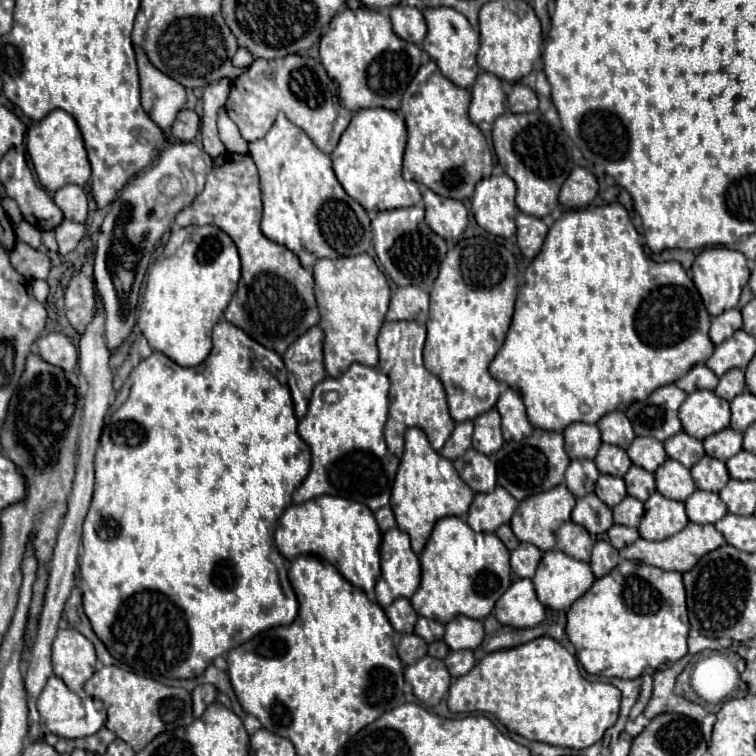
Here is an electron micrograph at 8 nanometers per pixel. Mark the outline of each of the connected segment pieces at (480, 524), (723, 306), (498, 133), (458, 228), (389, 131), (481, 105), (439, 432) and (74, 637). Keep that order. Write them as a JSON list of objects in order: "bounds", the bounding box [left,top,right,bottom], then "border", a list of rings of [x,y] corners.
[{"bounds":[467,486,517,532],"border":[[[497,486],[489,494],[475,494],[467,514],[467,524],[475,532],[495,532],[501,524],[507,524],[517,510],[515,498]]]},{"bounds":[693,248,749,316],"border":[[[705,248],[693,262],[693,282],[695,288],[699,290],[703,304],[711,316],[719,316],[725,310],[731,310],[739,302],[741,288],[749,280],[749,268],[747,268],[747,258],[729,248]]]},{"bounds":[493,112,573,218],"border":[[[541,112],[529,114],[503,114],[493,122],[493,146],[497,140],[497,160],[505,174],[517,184],[517,208],[525,214],[543,218],[553,212],[557,206],[557,196],[567,180],[573,160],[571,160],[571,142],[563,136],[561,126],[549,124]]]},{"bounds":[423,190,467,240],"border":[[[423,190],[425,222],[445,240],[457,238],[467,228],[467,208],[453,198],[439,198],[431,190]]]},{"bounds":[331,108,421,210],"border":[[[365,108],[353,114],[351,124],[343,132],[337,148],[331,152],[333,170],[337,170],[337,180],[345,188],[345,192],[357,200],[365,210],[393,210],[393,208],[405,208],[415,206],[421,202],[421,192],[411,182],[405,182],[401,176],[401,162],[403,162],[403,150],[407,144],[407,128],[405,122],[397,116],[393,110],[383,108]]]},{"bounds":[471,70,507,122],"border":[[[481,70],[471,88],[471,122],[493,122],[499,114],[505,112],[505,100],[507,96],[501,88],[501,80],[495,74]]]},{"bounds":[377,322,455,458],"border":[[[385,322],[377,346],[379,346],[379,368],[389,376],[391,380],[391,390],[389,390],[389,420],[385,424],[385,442],[391,454],[401,458],[403,454],[403,434],[407,428],[417,426],[421,428],[433,450],[441,450],[447,438],[451,436],[451,430],[455,428],[453,418],[449,416],[447,400],[445,400],[445,390],[443,384],[437,376],[427,372],[423,366],[421,350],[425,344],[425,328],[415,324],[415,322]]]},{"bounds":[51,628,97,694],"border":[[[73,628],[57,630],[51,646],[51,666],[55,676],[59,676],[69,690],[77,694],[97,666],[97,656],[93,644]]]}]

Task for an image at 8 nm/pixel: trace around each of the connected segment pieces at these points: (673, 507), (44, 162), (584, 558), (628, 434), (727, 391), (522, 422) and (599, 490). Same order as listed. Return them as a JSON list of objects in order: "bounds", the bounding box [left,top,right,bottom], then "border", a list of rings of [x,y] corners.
[{"bounds":[639,492,689,540],"border":[[[655,492],[645,502],[645,514],[639,524],[639,534],[645,540],[663,540],[671,534],[677,534],[687,524],[689,518],[685,514],[685,504]]]},{"bounds":[27,110,91,190],"border":[[[51,110],[41,122],[33,124],[27,132],[27,152],[35,166],[37,178],[45,190],[59,190],[65,184],[87,184],[91,178],[91,166],[83,146],[79,126],[65,110]]]},{"bounds":[557,522,593,562],"border":[[[565,522],[557,530],[557,548],[581,562],[589,562],[591,550],[593,550],[593,540],[583,526],[579,526],[575,522]]]},{"bounds":[597,412,635,450],"border":[[[611,412],[605,414],[599,422],[597,428],[601,432],[601,440],[607,444],[615,444],[623,450],[627,450],[635,438],[633,426],[629,422],[629,418],[623,412]]]},{"bounds":[715,368,745,402],"border":[[[733,368],[733,370],[729,370],[727,374],[721,376],[719,386],[715,388],[715,394],[721,396],[721,398],[725,398],[727,402],[731,402],[743,390],[745,390],[745,376],[743,376],[741,370]]]},{"bounds":[495,388,533,442],"border":[[[503,388],[495,408],[501,414],[501,430],[503,430],[503,438],[507,442],[509,440],[521,442],[523,438],[527,438],[527,434],[533,432],[533,428],[527,420],[527,414],[525,414],[523,400],[511,388]]]},{"bounds":[595,474,627,508],"border":[[[601,474],[599,480],[597,480],[597,486],[595,486],[595,494],[597,494],[607,506],[613,508],[615,504],[619,504],[619,502],[627,496],[625,482],[623,482],[623,478],[615,478],[615,476]]]}]

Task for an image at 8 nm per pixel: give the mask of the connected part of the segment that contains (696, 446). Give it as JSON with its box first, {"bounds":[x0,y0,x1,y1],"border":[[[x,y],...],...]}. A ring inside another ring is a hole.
{"bounds":[663,432,705,468],"border":[[[687,432],[675,434],[675,438],[669,438],[663,446],[669,458],[681,462],[687,468],[691,468],[695,462],[699,462],[705,456],[703,444],[697,438],[689,436]]]}

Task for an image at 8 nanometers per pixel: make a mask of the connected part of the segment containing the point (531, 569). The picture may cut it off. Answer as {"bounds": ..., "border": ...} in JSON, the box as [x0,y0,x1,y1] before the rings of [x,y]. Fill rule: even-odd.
{"bounds":[511,542,541,578],"border":[[[521,542],[513,552],[511,552],[511,570],[519,576],[519,578],[533,578],[537,564],[541,560],[541,550],[533,544]]]}

